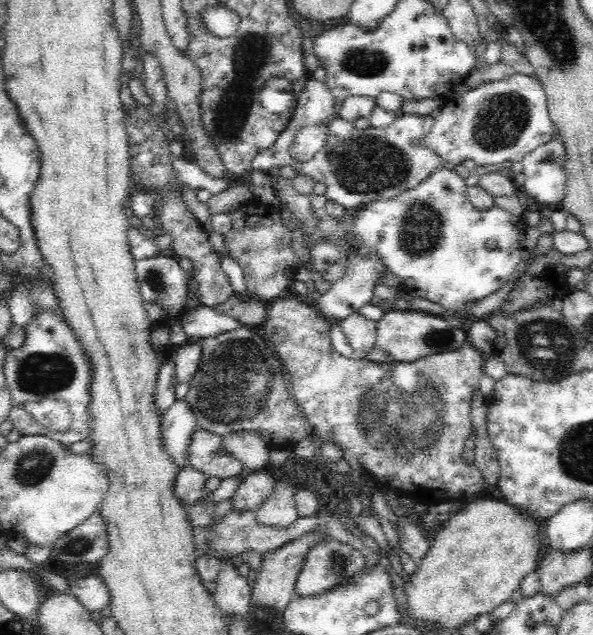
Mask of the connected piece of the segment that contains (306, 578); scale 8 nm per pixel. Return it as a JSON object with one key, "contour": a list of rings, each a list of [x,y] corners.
{"contour":[[[330,538],[328,542],[322,542],[322,546],[314,546],[308,552],[304,570],[296,582],[296,594],[308,598],[324,594],[334,586],[350,582],[350,578],[362,572],[364,566],[364,552]]]}

